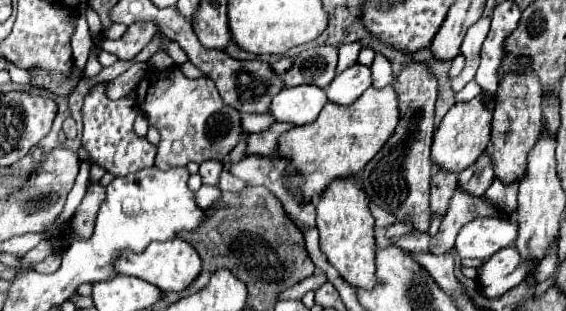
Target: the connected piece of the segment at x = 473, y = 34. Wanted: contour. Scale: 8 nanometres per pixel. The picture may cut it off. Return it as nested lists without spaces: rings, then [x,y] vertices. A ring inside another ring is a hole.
[[[481,17],[474,25],[468,29],[466,39],[462,43],[462,53],[466,57],[466,65],[462,69],[462,73],[458,77],[452,79],[452,91],[460,91],[468,81],[474,79],[476,69],[480,65],[480,47],[482,41],[485,40],[490,29],[491,20],[489,18]]]

